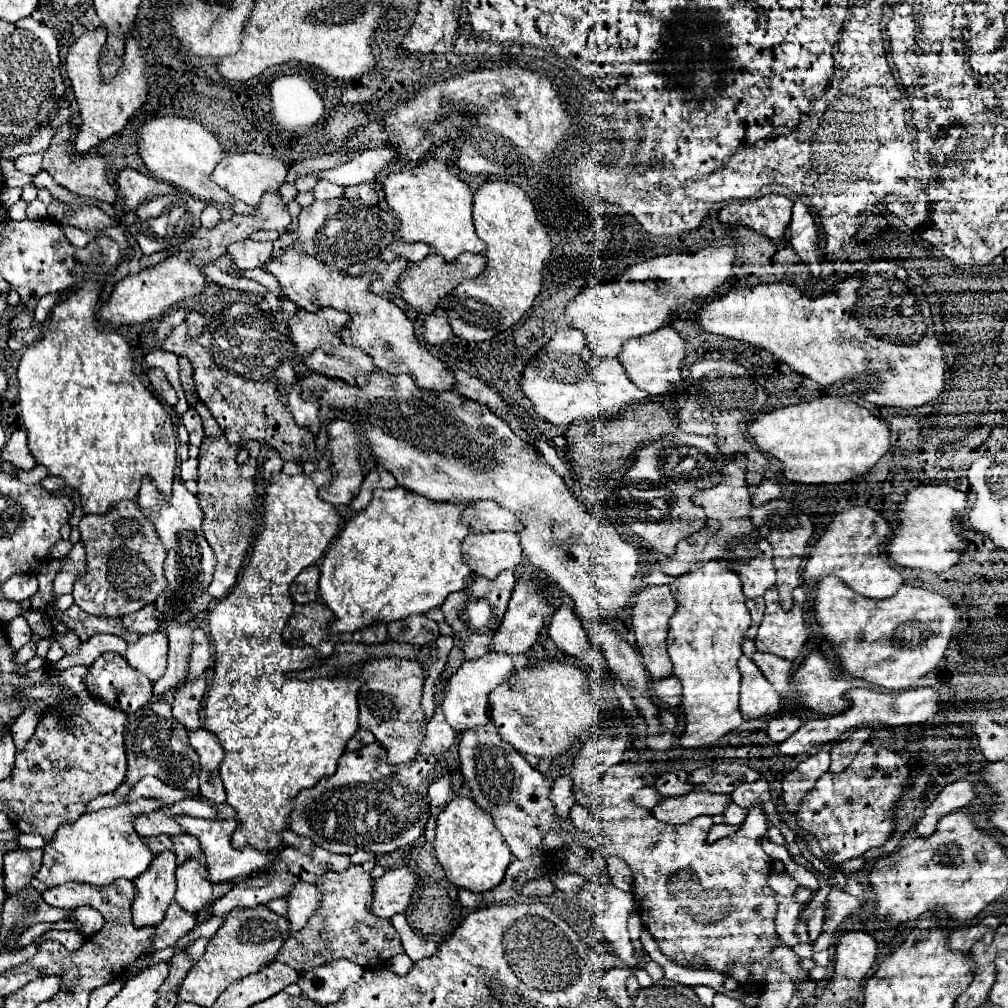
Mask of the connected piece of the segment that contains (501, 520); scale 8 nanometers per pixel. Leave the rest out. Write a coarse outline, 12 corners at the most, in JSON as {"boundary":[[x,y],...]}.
{"boundary":[[472,501],[462,521],[474,533],[520,531],[512,511],[494,501]]}

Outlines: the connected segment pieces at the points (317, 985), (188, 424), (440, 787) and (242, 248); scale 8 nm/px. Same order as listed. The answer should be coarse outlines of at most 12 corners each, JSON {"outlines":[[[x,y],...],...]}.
{"outlines":[[[338,959],[298,979],[308,999],[336,1003],[364,969]],[[194,407],[184,413],[182,423],[190,445],[200,447],[204,429]],[[450,775],[428,787],[434,807],[446,805],[456,797]],[[238,241],[228,247],[240,269],[262,267],[272,241]]]}

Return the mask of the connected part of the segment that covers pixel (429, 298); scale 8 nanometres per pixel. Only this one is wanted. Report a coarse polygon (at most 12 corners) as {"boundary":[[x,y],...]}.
{"boundary":[[428,255],[396,287],[420,313],[436,309],[462,279],[486,269],[484,255],[456,263]]}

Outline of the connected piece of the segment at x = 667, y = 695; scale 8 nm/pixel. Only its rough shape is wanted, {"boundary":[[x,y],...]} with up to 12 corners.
{"boundary":[[676,677],[652,681],[650,697],[678,707],[682,685]]}

